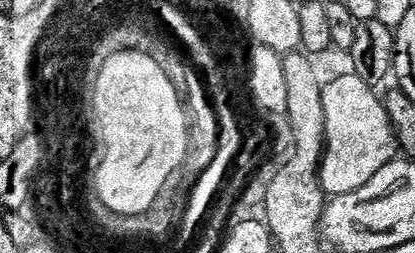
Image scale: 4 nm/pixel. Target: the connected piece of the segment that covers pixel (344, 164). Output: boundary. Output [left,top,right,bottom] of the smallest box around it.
[320,74,397,197]

